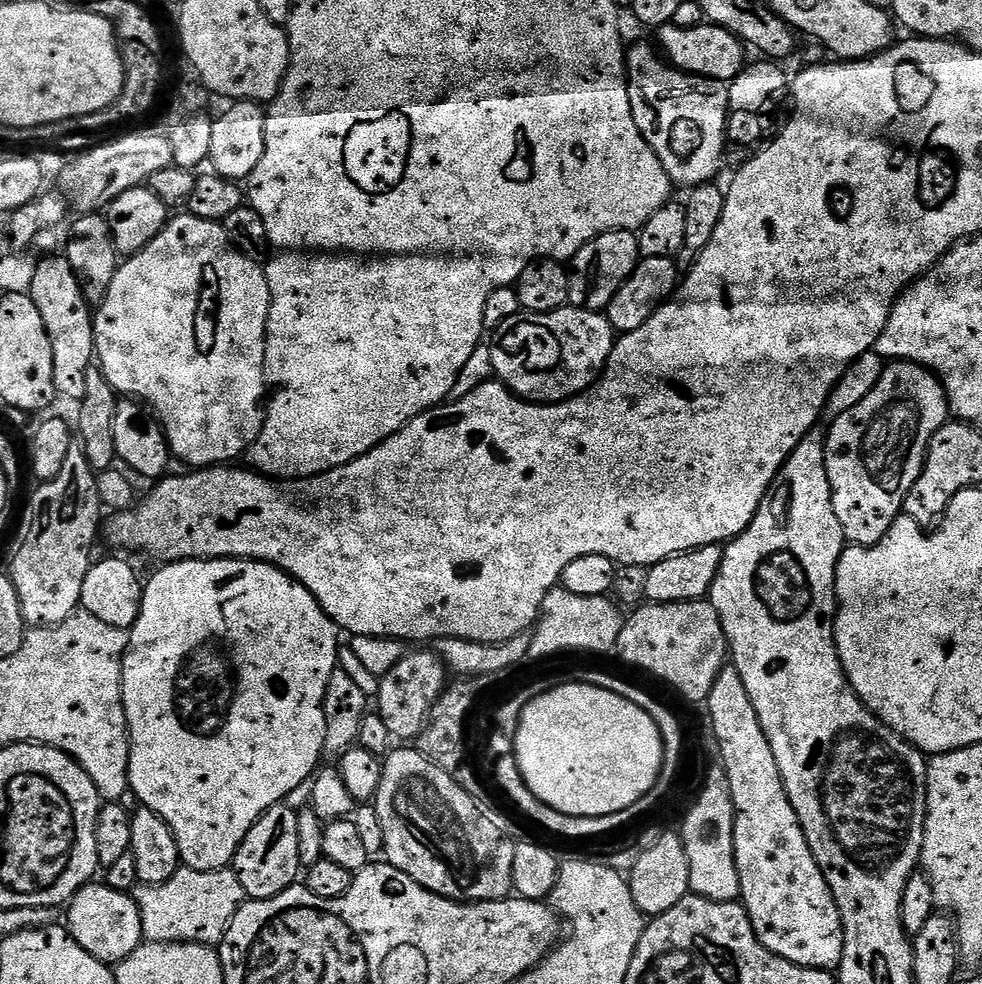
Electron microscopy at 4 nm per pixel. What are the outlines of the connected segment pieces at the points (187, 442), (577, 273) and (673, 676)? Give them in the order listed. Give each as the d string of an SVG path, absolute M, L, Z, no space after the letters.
M176 214L169 219L168 224L151 240L141 252L129 255L119 265L114 280L106 292L103 301L94 312L94 327L96 330L95 359L104 372L112 390L124 398L143 402L153 413L160 415L167 437L171 455L186 463L193 469L211 468L213 466L228 466L239 456L243 457L255 440L260 437L266 415L266 381L264 378L264 363L266 362L266 338L268 337L268 315L272 305L272 295L268 285L267 271L256 264L246 254L242 254L230 242L223 223L214 220L203 220L191 214Z
M632 230L607 232L594 238L570 261L570 294L568 304L574 308L585 308L587 312L603 313L608 303L618 294L618 290L630 278L630 274L640 263L639 242L637 233Z
M683 600L677 604L645 603L637 607L636 612L627 617L624 629L616 642L615 651L628 664L665 680L672 688L677 688L688 700L707 701L710 690L722 671L730 656L728 639L722 630L722 622L714 610L714 606L707 600Z

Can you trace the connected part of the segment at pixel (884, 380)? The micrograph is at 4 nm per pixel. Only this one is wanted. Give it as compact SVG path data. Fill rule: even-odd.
M892 362L878 378L878 386L838 419L831 421L824 441L826 474L830 478L830 490L834 502L834 514L842 526L845 541L852 546L876 544L890 530L890 526L904 510L904 499L914 486L924 465L928 444L943 424L949 423L948 396L939 376L920 364Z

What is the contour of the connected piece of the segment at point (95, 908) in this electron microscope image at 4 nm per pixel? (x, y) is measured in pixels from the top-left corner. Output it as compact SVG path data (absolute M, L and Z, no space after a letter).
M89 882L72 895L72 899L66 905L68 932L94 958L98 958L104 964L115 966L124 960L144 940L142 930L142 914L136 905L135 895L127 892L119 892L110 887L107 882Z

